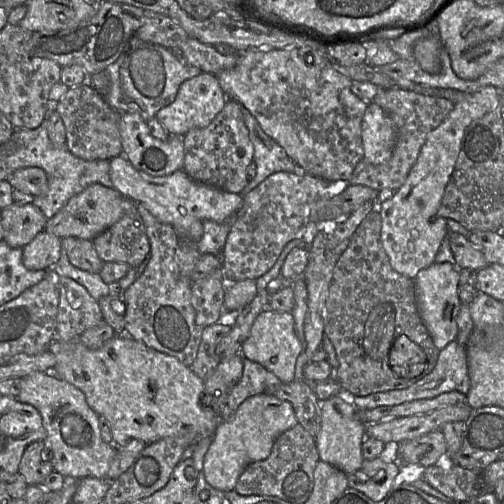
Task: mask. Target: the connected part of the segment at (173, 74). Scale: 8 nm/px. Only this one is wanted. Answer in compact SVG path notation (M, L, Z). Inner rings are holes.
M135 35L130 38L118 59L108 65L104 71L109 78L109 90L102 96L104 101L119 113L139 113L145 122L154 118L160 109L170 105L175 100L178 89L185 80L205 73L195 66L186 64L171 49L145 42Z

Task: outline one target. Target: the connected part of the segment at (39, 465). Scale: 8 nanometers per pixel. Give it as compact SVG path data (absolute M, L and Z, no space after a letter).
M44 441L29 444L20 461L19 472L26 483L41 486L44 480L54 471L49 460L45 459Z

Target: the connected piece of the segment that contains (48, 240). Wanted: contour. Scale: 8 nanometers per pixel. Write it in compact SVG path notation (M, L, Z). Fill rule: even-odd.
M44 230L22 248L22 262L28 270L47 270L58 261L61 238Z

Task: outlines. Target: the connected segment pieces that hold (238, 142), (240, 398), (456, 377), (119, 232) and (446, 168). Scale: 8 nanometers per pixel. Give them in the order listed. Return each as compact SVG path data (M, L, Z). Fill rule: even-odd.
M227 99L223 109L208 126L188 131L183 136L183 146L183 170L192 179L238 194L248 184L246 169L253 162L254 148L237 101Z
M243 358L242 377L224 398L221 420L230 419L247 398L260 394L273 394L281 383L276 375L259 363Z
M454 340L439 352L437 364L433 371L417 383L405 389L378 392L367 396L355 396L354 406L358 410L372 409L379 406L394 406L405 402L432 399L452 391L458 391L467 395L470 385L467 367L467 348L460 345L457 340Z
M127 200L129 207L122 217L91 241L103 262L123 262L136 268L150 252L150 245L135 202Z
M485 86L455 103L449 115L428 133L405 183L392 196L384 196L378 201L376 209L382 220L382 246L392 268L398 273L414 280L422 269L435 262L443 240L450 233L447 219L441 217L438 211L454 171L464 131L474 120L500 106L500 92L493 86Z

